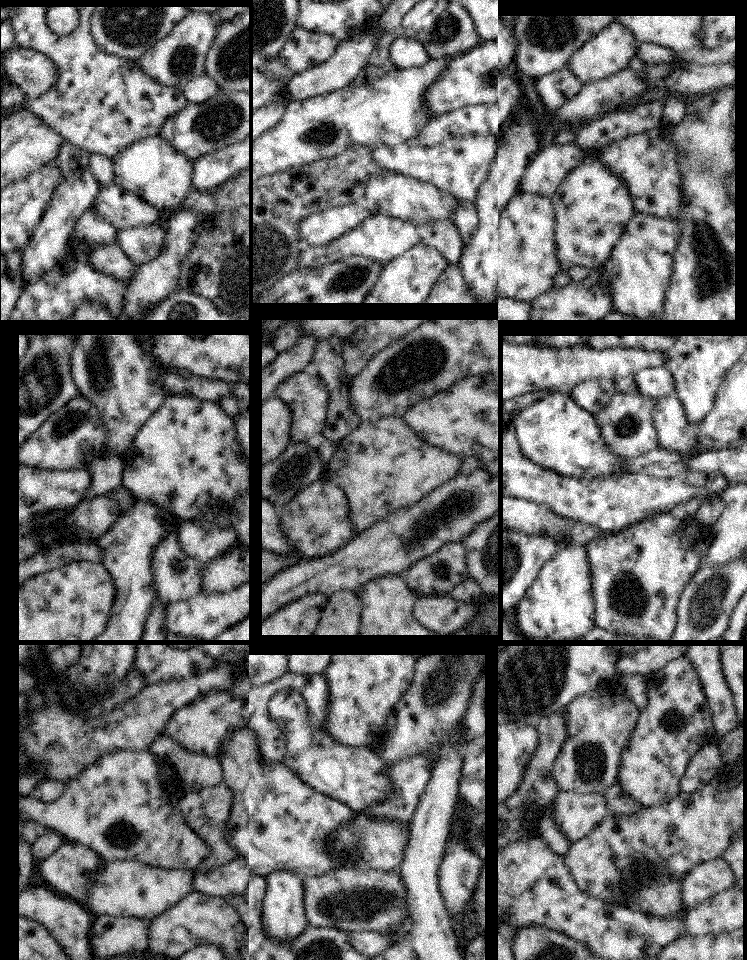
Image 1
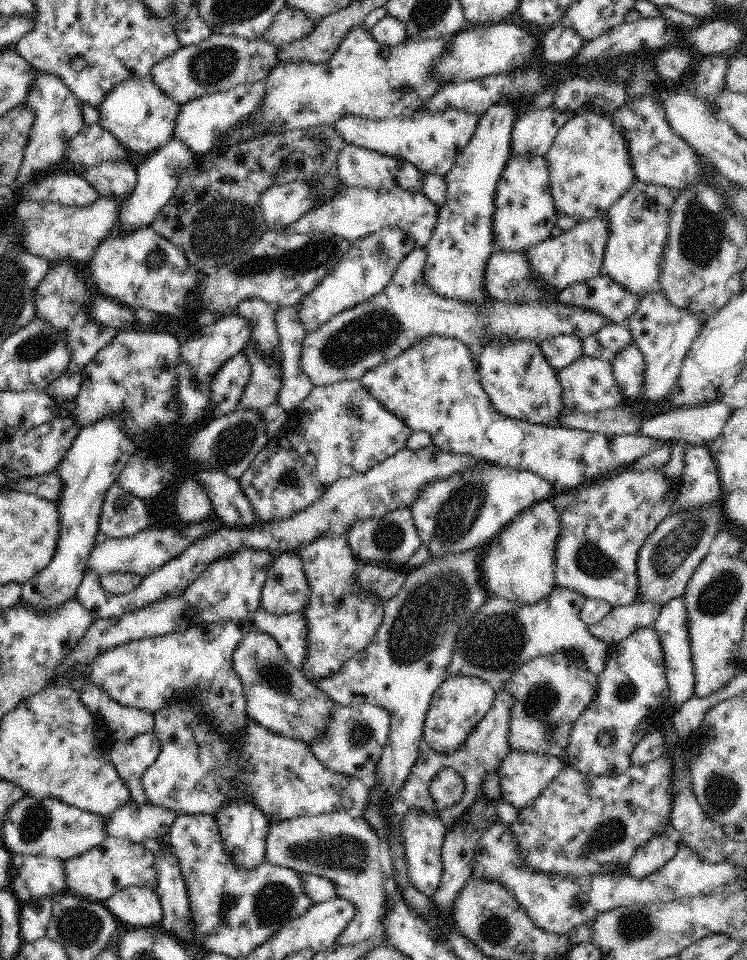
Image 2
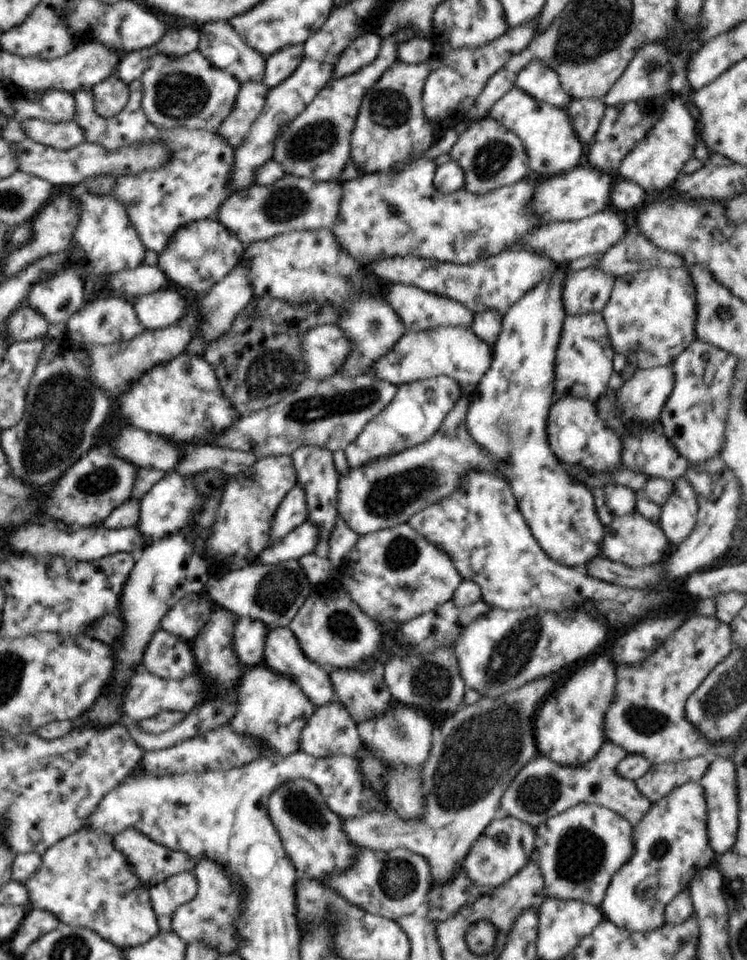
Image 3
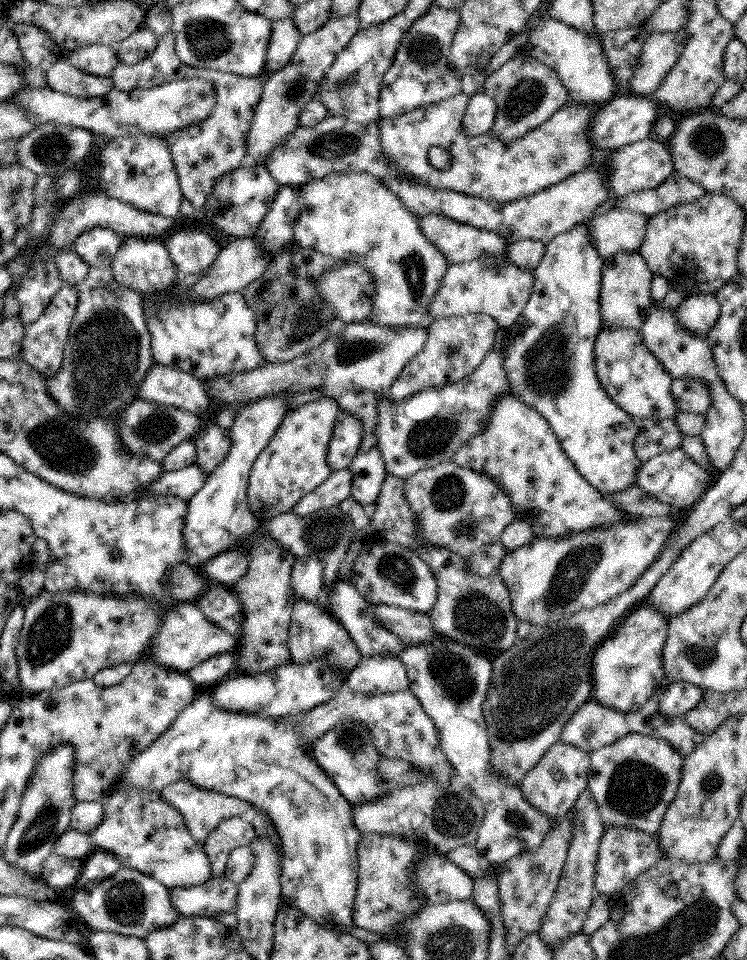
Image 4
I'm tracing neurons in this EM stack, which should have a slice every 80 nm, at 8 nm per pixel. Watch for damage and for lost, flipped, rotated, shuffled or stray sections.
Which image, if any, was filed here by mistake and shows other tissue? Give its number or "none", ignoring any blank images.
none

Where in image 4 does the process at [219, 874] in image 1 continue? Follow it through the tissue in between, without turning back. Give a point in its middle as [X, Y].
[216, 898]

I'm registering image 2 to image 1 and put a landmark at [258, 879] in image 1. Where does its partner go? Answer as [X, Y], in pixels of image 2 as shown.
[218, 818]

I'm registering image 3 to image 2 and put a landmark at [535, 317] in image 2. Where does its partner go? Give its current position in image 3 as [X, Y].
[588, 469]

